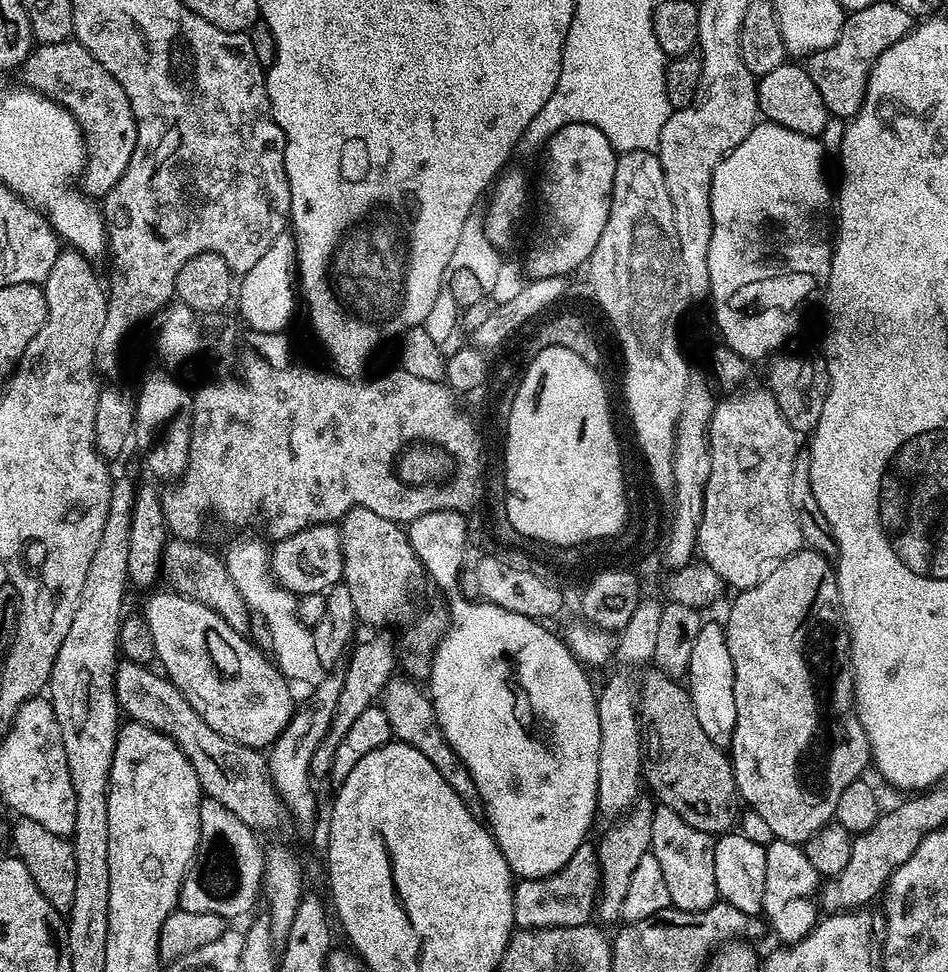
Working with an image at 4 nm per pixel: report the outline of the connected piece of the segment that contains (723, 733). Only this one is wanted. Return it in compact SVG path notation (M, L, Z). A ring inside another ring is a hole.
M701 623L698 638L694 641L694 651L690 653L686 687L692 696L698 722L702 722L702 730L710 734L710 738L719 748L727 749L732 743L736 725L736 707L734 706L734 662L730 662L730 646L726 646L723 623Z

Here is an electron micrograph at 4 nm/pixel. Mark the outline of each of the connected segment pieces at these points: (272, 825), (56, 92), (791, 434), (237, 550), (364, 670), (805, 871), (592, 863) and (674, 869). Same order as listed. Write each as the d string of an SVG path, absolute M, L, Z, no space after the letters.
M121 659L117 663L115 687L119 711L124 714L129 712L132 715L129 717L135 723L145 724L170 737L180 747L182 754L186 754L190 766L194 766L194 774L198 774L200 791L207 799L222 802L222 806L226 806L226 810L230 810L230 814L234 814L234 818L238 818L257 833L272 832L275 828L282 827L284 820L286 821L286 809L276 792L276 787L272 784L267 755L263 751L242 746L238 742L218 734L218 730L206 726L204 719L196 713L194 706L190 706L190 702L186 702L180 689L172 684L167 675L161 674L159 671L157 671L158 673L151 672L152 670L151 667L135 664L133 660Z
M75 39L57 44L41 44L29 52L28 59L22 65L23 72L23 83L27 87L34 89L35 92L41 92L43 96L48 96L55 104L61 104L78 122L84 135L85 156L89 156L92 152L128 152L131 156L134 154L136 119L134 110L130 106L130 98L126 98L126 90L118 86L110 70L106 70L106 66L102 66L102 62L98 62L98 58L90 54L90 50L77 44Z
M767 387L752 388L749 392L745 390L737 391L735 394L728 394L725 400L715 405L712 410L712 423L708 426L708 447L712 449L712 457L710 458L710 474L707 482L704 483L704 509L702 510L702 518L700 519L700 529L696 535L696 543L698 545L698 556L703 563L708 564L717 572L723 580L723 583L732 590L743 590L752 588L758 582L762 582L762 578L766 578L766 574L770 574L774 570L774 566L788 556L799 552L805 547L802 538L802 530L796 521L796 512L790 506L790 482L792 481L792 467L796 461L798 451L798 433L795 432L790 425L787 424L786 418L783 417L779 410L778 402L772 397Z
M254 538L238 540L224 553L224 561L249 611L255 615L257 613L264 622L270 640L271 657L285 679L306 684L308 688L319 685L324 680L326 669L315 653L311 629L305 627L297 616L297 597L281 587L272 575L269 547Z
M376 634L373 640L368 640L365 644L357 643L347 657L346 667L342 672L344 685L342 686L342 694L338 698L338 710L334 710L330 730L326 734L326 738L320 743L318 750L314 750L314 758L312 759L313 777L327 777L331 773L334 752L338 750L338 744L342 742L342 738L346 738L346 732L350 730L350 726L354 726L358 714L362 714L362 710L373 707L381 699L385 686L388 685L388 681L392 679L397 671L397 645L394 640L392 644L390 637L380 635L384 634Z
M774 839L764 849L766 854L766 890L764 891L763 919L767 927L776 931L776 936L785 945L797 944L818 923L818 893L822 877L811 865L805 849L798 844Z
M586 842L574 850L570 862L553 876L520 880L513 889L515 918L519 929L561 928L589 923L593 919L600 890L600 861L596 859L597 845Z
M660 806L652 814L652 856L658 858L666 887L670 894L670 905L678 910L706 910L717 903L718 893L714 882L713 833L694 830L690 822L682 822L674 810Z

